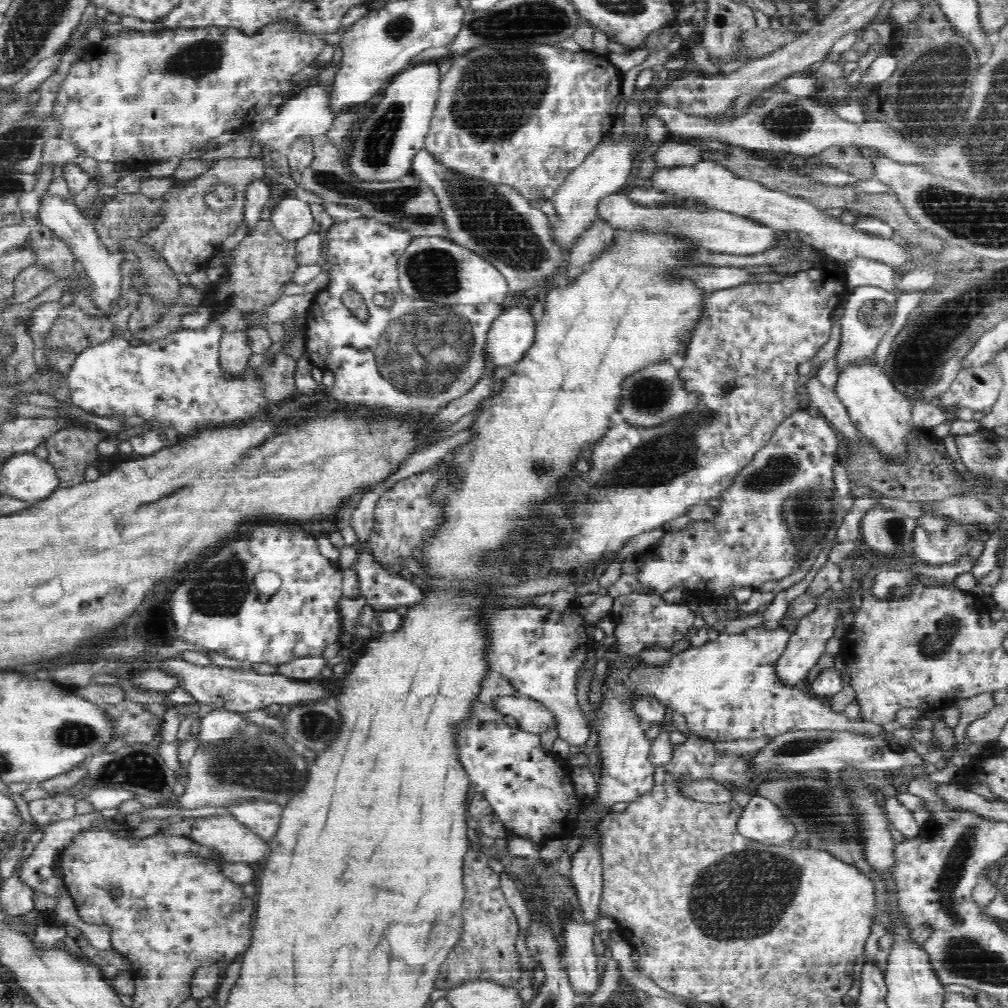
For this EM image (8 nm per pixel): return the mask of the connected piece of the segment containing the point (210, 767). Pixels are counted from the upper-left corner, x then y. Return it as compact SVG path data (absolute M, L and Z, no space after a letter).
M256 725L256 734L247 736L243 728L236 728L230 738L198 743L189 762L189 783L185 793L170 806L186 809L201 806L244 804L257 800L286 805L290 798L302 792L308 782L308 762L284 732Z

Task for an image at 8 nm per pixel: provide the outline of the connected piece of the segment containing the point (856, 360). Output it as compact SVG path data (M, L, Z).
M877 286L855 287L850 296L846 298L846 302L838 312L841 339L834 355L834 362L836 362L839 370L838 376L848 367L863 365L874 357L876 346L880 344L880 340L890 330L891 322L894 320L896 298L896 295Z

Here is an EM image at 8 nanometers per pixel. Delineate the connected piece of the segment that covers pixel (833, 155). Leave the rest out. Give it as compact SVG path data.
M834 144L820 150L814 159L829 167L853 174L857 180L875 179L872 161L867 159L857 146Z

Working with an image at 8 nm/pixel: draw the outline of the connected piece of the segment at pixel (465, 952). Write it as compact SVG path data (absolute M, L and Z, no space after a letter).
M470 849L463 858L464 897L460 907L462 931L460 939L448 952L436 978L436 990L448 990L460 982L490 980L500 986L519 990L534 985L532 967L524 970L522 956L516 950L519 926L502 893L499 874L488 867L488 857Z

